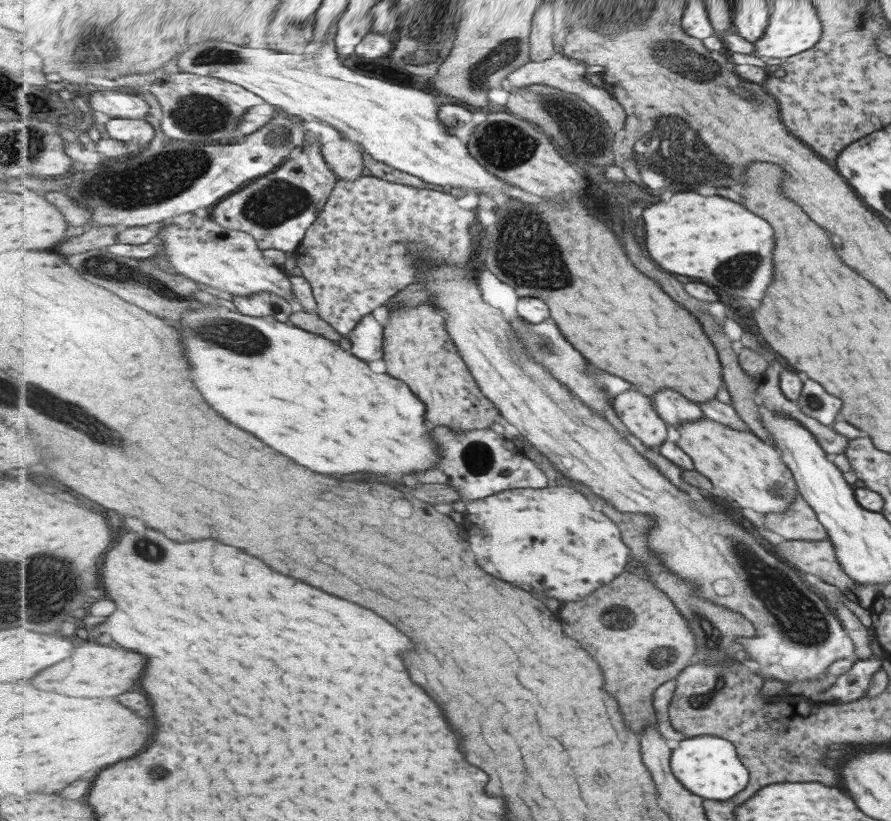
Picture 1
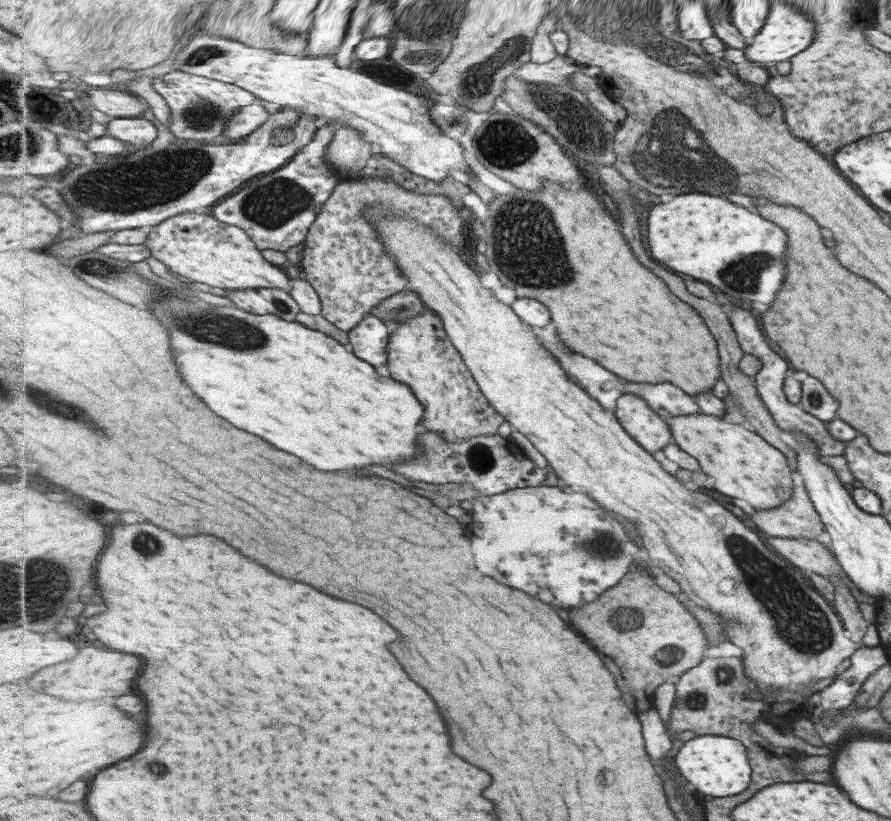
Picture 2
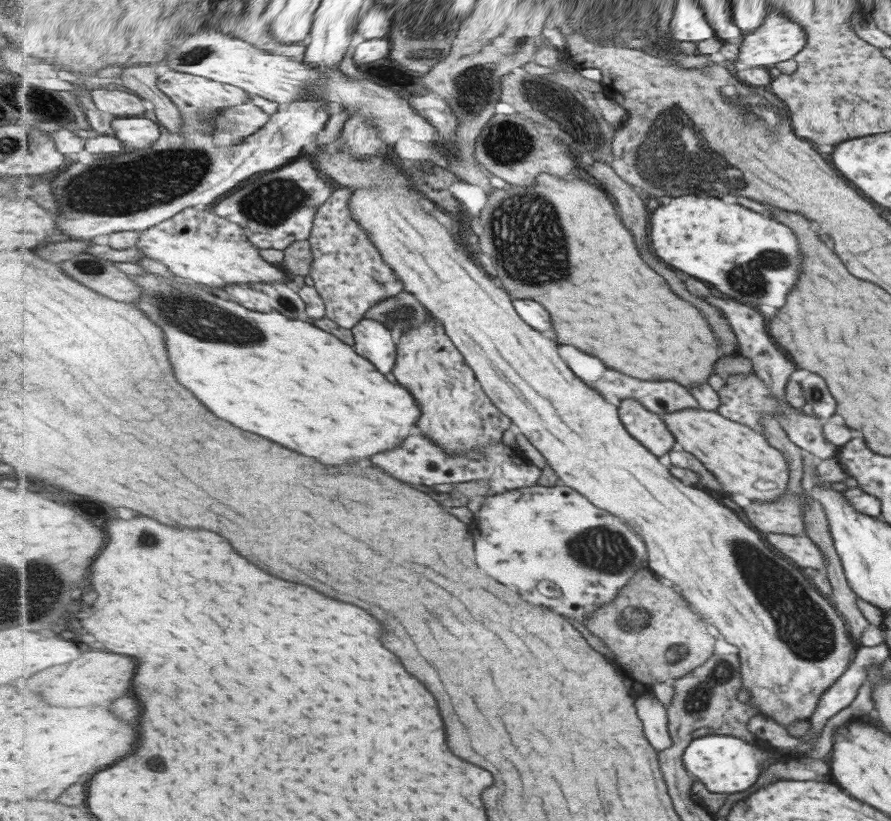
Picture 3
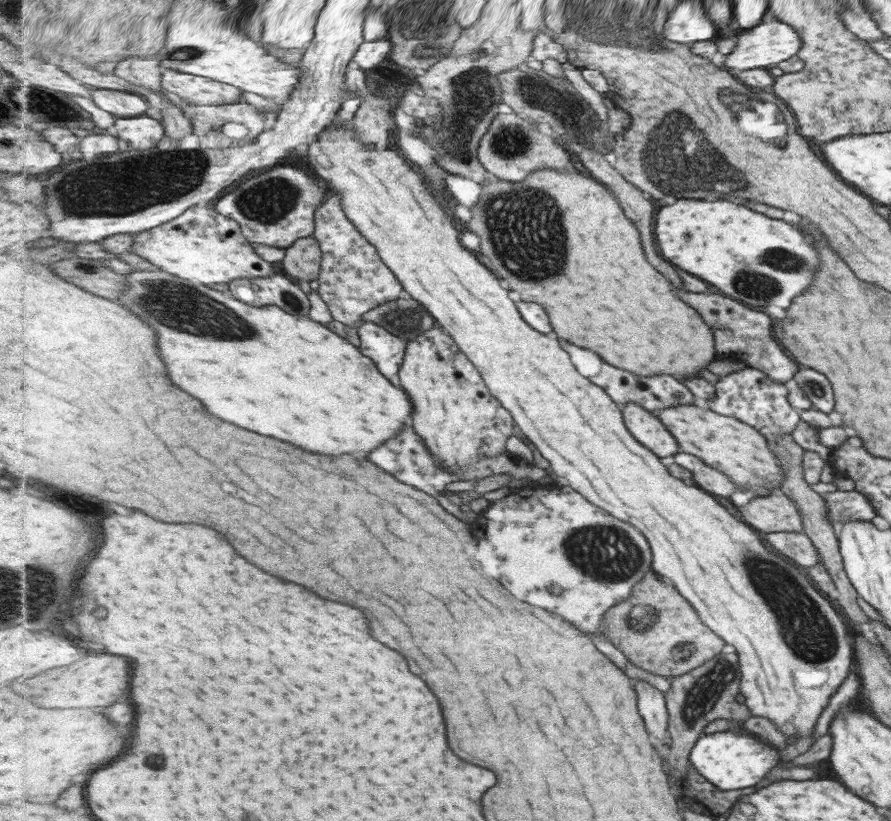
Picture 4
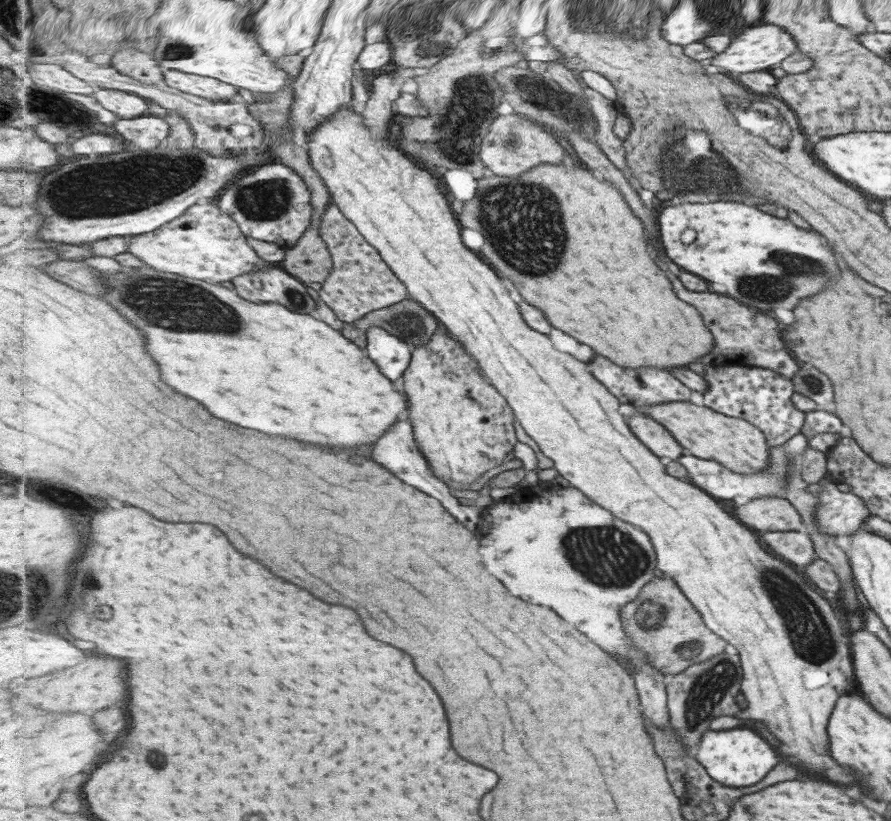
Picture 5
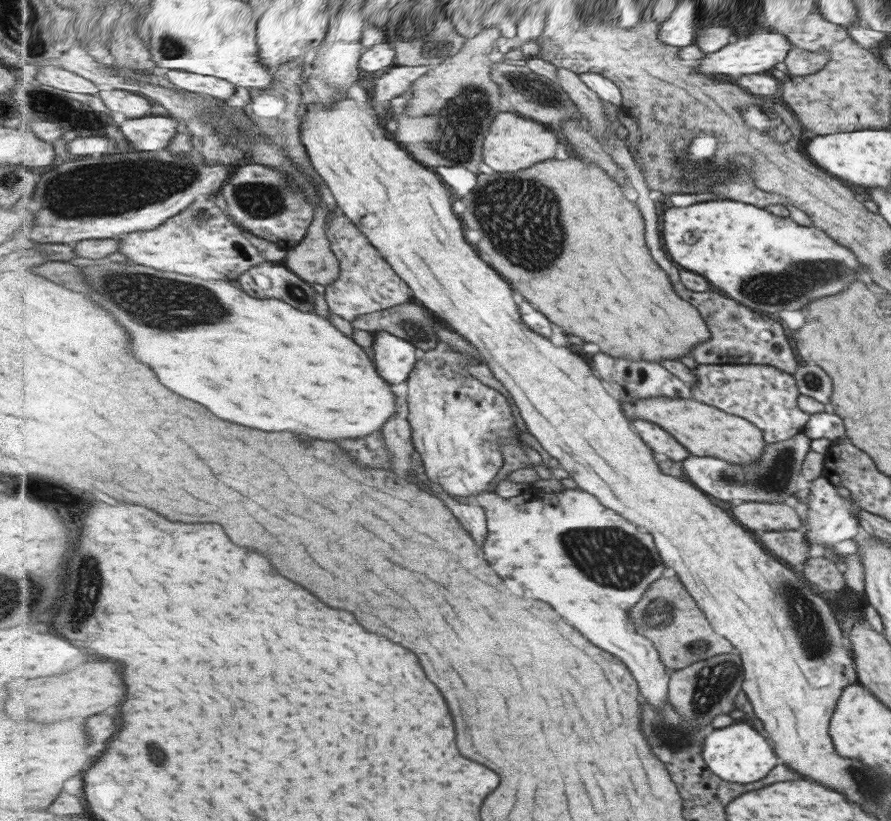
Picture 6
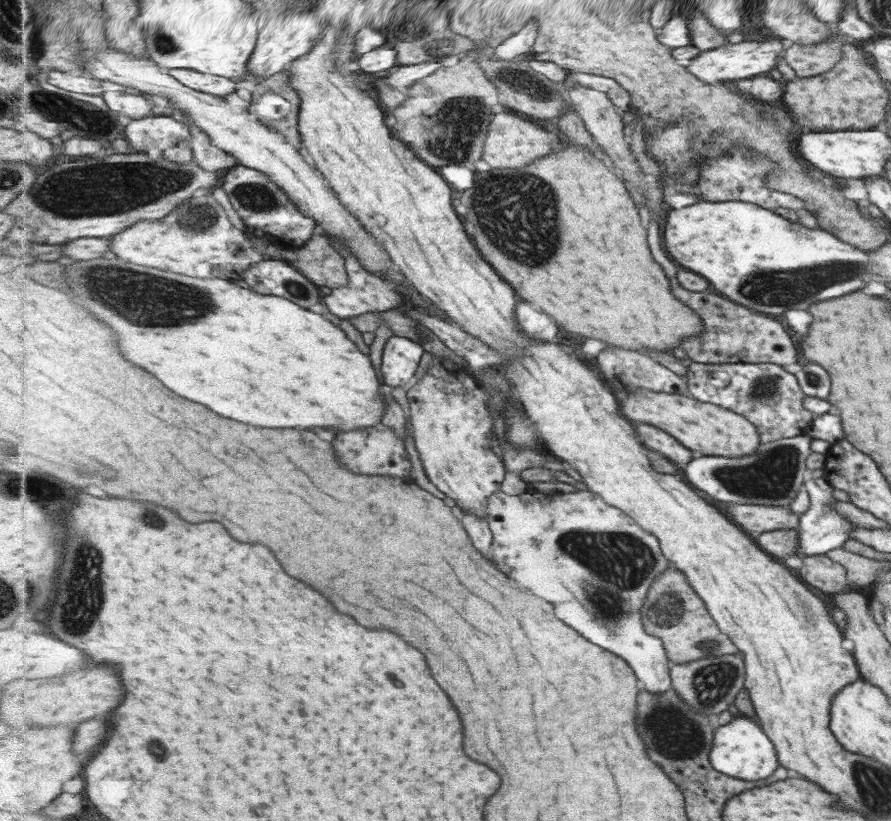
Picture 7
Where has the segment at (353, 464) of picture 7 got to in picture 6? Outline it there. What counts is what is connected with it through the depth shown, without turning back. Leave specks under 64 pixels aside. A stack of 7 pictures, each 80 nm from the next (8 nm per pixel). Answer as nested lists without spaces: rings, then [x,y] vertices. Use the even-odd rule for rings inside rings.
[[[381,430],[365,438],[337,440],[337,444],[341,444],[343,450],[347,450],[349,456],[361,466],[371,466],[371,468],[391,468],[393,466],[393,462],[389,460],[389,450],[387,450],[385,436]]]

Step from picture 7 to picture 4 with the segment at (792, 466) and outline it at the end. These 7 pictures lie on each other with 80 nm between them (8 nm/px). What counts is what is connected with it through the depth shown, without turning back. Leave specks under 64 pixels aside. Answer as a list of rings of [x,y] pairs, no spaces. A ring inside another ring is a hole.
[[[682,450],[673,457],[673,461],[685,470],[689,470],[692,474],[691,482],[695,480],[705,492],[711,492],[715,496],[723,494],[723,498],[727,498],[733,492],[743,490],[743,488],[736,487],[736,484],[732,483],[726,474],[717,472],[710,466],[705,466],[702,460],[684,453]]]

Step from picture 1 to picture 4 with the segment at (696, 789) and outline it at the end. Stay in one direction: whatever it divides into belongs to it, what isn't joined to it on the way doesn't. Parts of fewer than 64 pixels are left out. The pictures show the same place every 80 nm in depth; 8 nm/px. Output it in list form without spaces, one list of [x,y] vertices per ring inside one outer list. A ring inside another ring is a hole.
[[[726,730],[701,734],[688,755],[688,762],[715,788],[729,791],[757,784],[779,762],[779,756],[773,748],[747,734],[735,734],[735,730]]]

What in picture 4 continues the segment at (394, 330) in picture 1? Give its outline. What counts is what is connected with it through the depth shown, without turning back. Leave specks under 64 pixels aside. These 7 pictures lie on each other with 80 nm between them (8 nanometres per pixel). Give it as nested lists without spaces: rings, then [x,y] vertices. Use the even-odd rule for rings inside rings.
[[[441,326],[421,333],[408,341],[405,360],[398,374],[403,389],[414,406],[413,427],[424,440],[430,453],[450,472],[464,470],[486,458],[499,456],[507,450],[507,440],[513,436],[515,419],[503,403],[491,392],[476,364],[459,348],[455,339]]]

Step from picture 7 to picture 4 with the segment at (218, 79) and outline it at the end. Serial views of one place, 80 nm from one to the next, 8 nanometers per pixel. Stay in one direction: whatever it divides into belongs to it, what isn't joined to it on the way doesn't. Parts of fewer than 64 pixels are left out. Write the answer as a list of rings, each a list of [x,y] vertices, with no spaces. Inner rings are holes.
[[[175,69],[164,70],[162,89],[194,105],[226,105],[239,102],[243,90],[207,77],[195,76]]]

